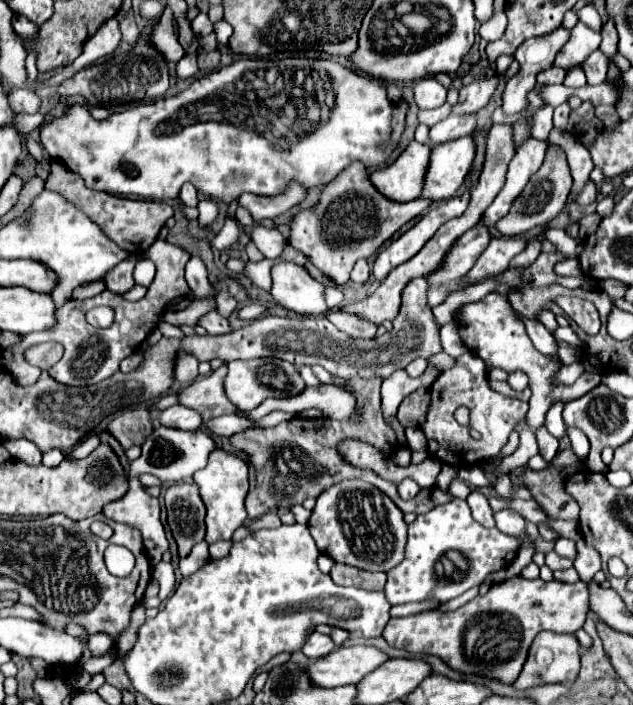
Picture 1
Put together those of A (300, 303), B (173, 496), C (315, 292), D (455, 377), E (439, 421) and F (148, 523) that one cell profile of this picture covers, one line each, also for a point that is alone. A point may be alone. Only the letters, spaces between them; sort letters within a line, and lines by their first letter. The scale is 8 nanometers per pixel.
A C
B
D E
F

